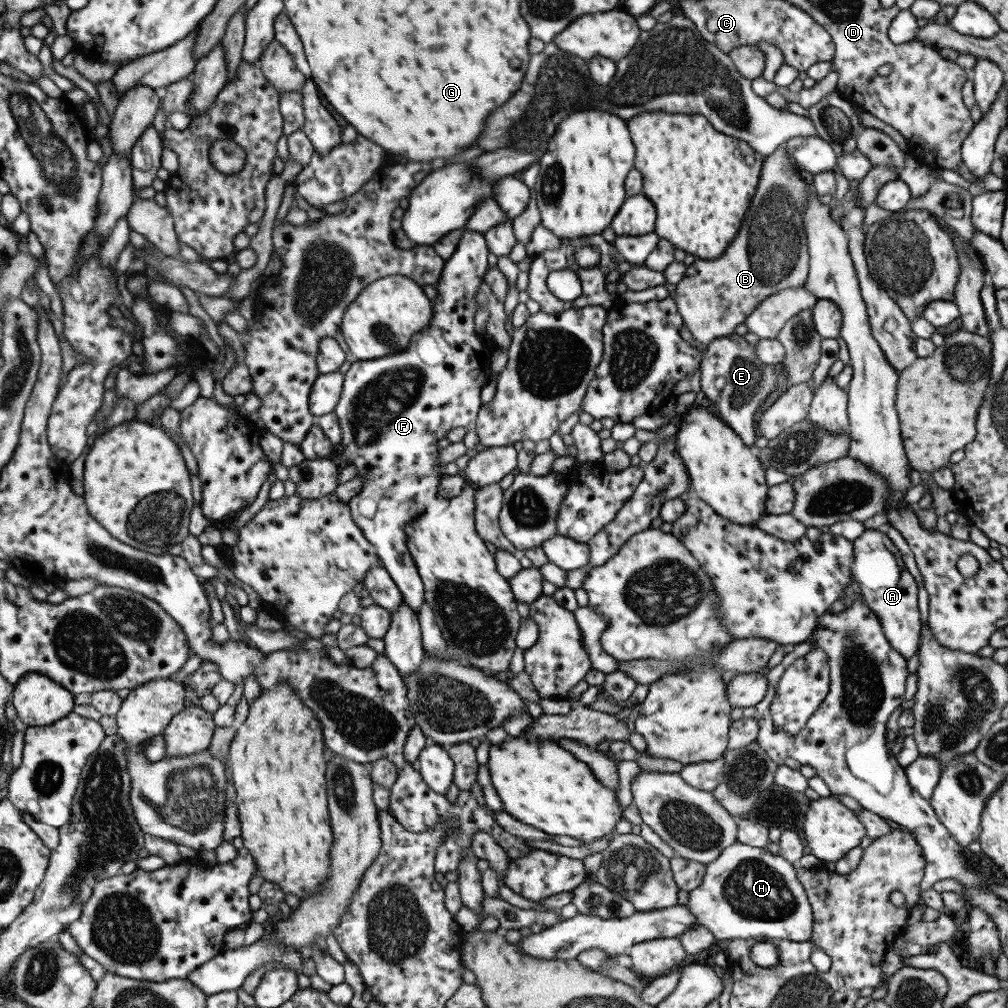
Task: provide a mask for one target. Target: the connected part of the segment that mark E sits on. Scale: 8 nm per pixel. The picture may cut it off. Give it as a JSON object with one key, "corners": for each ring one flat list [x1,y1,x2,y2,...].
{"corners":[[732,334,728,337,714,339,710,343,706,352,701,358,699,366,699,377,701,382,701,390,714,404,719,416,725,423,736,431,736,434,744,441,746,446,752,448,755,446,756,436,756,413,765,406,766,398,778,389,778,375,780,373,779,366,770,365,764,367,763,362,757,357,755,346,746,342,745,338]]}

